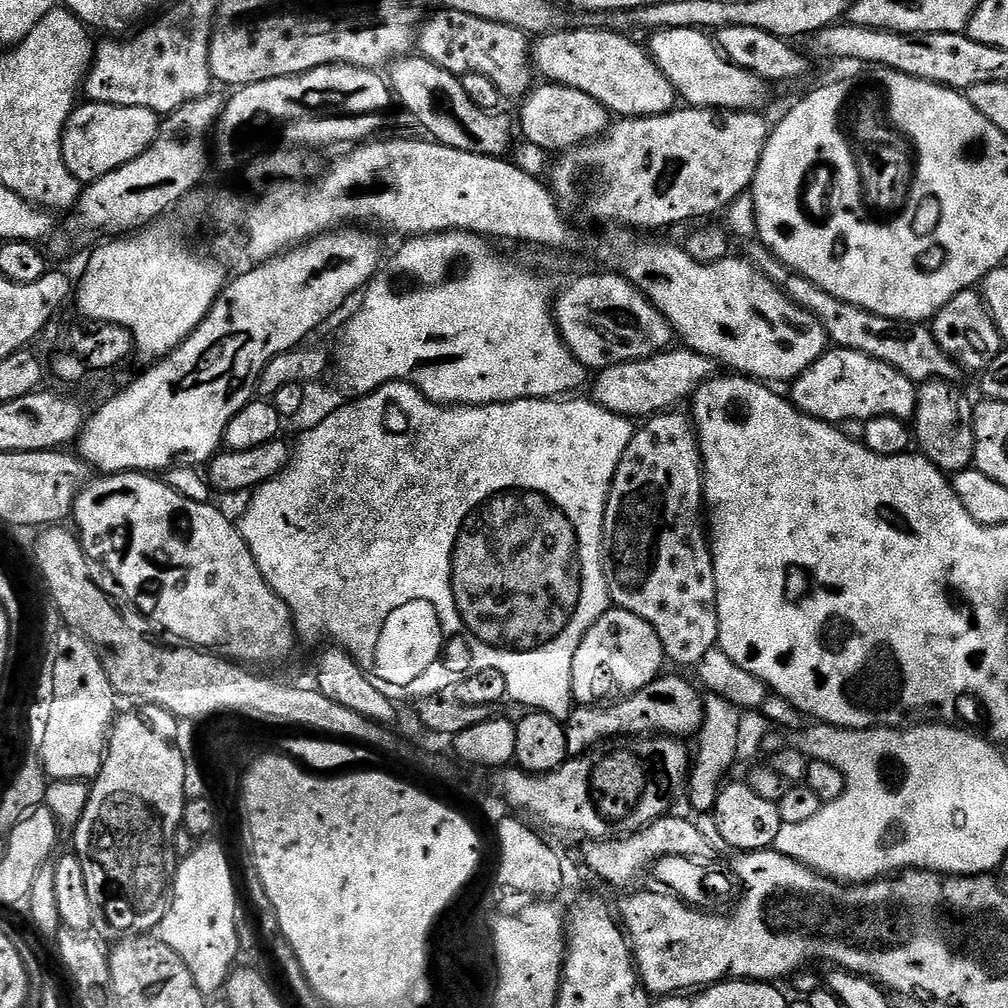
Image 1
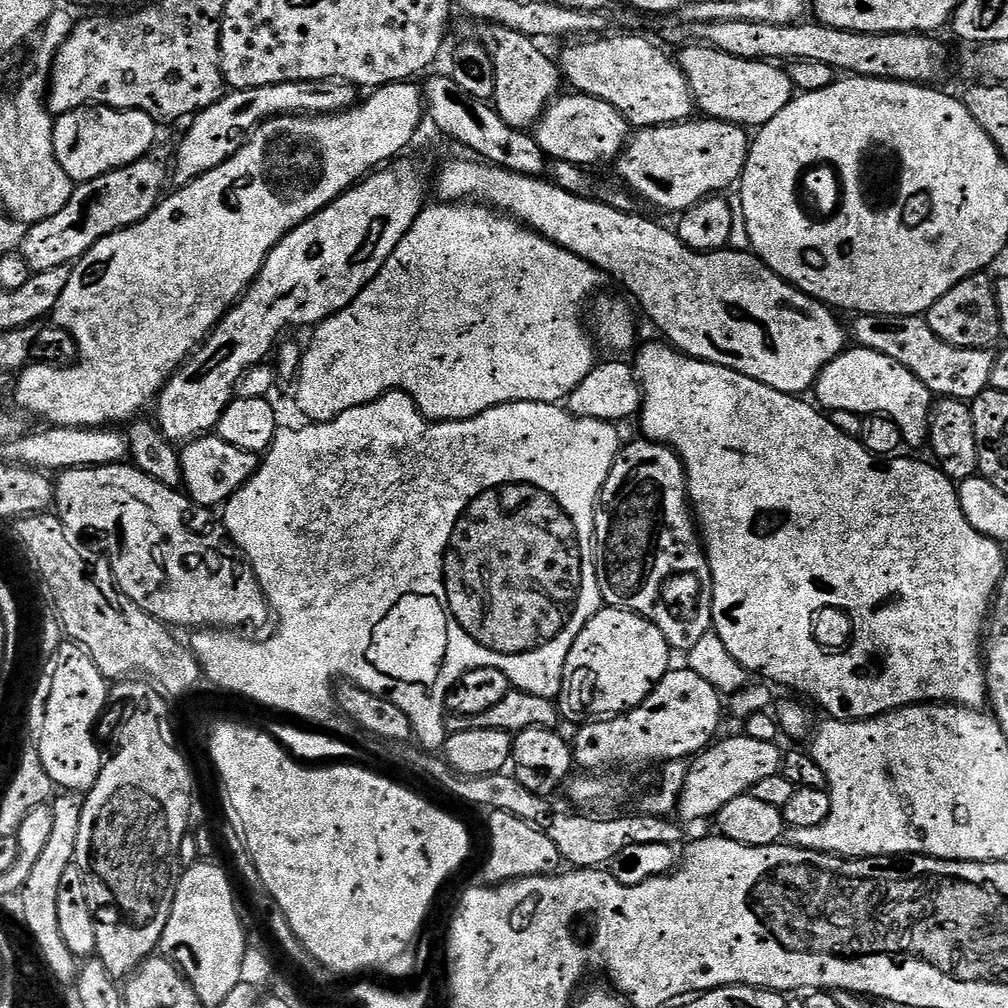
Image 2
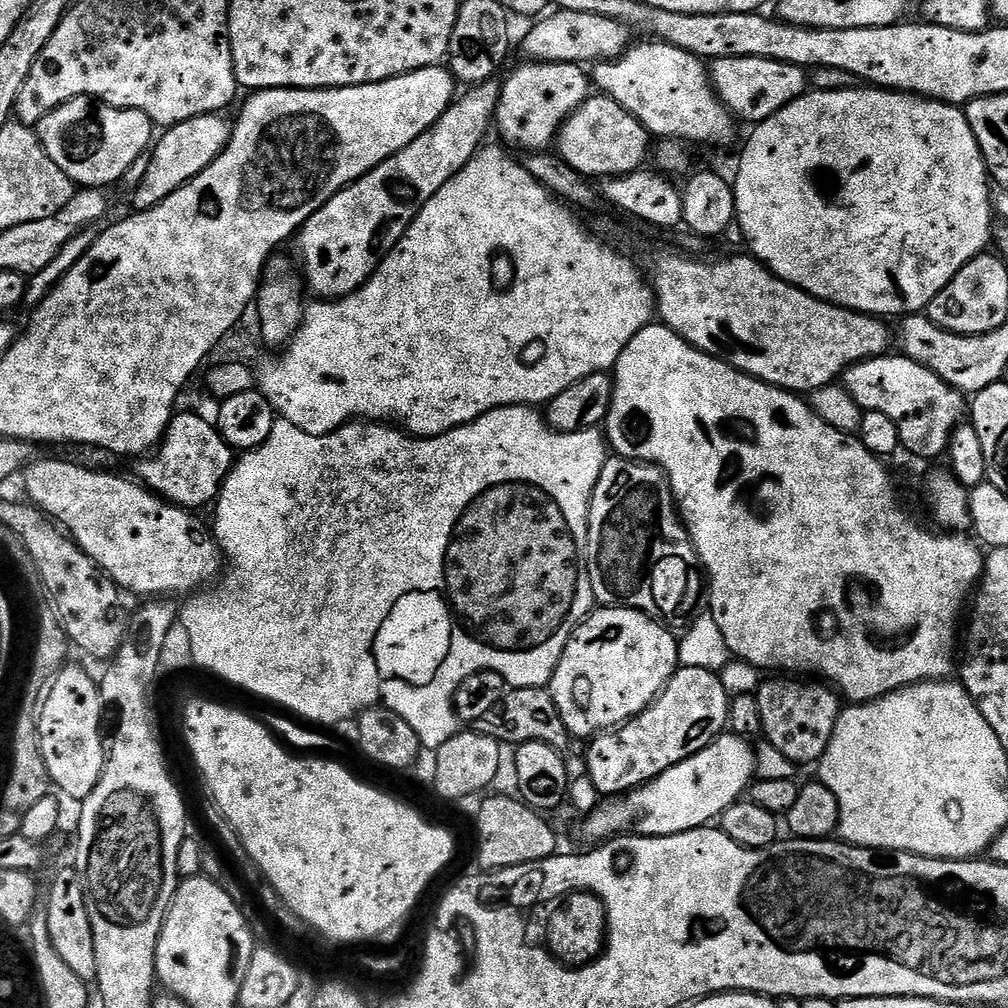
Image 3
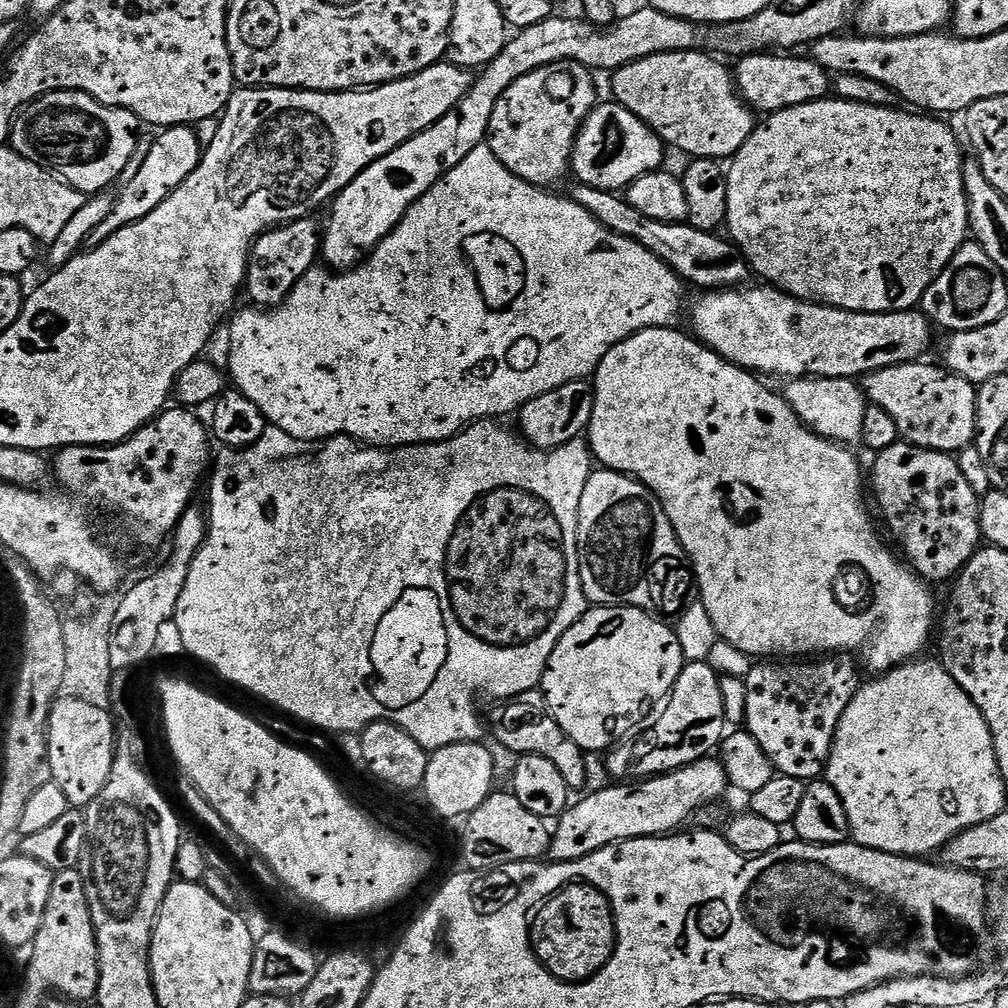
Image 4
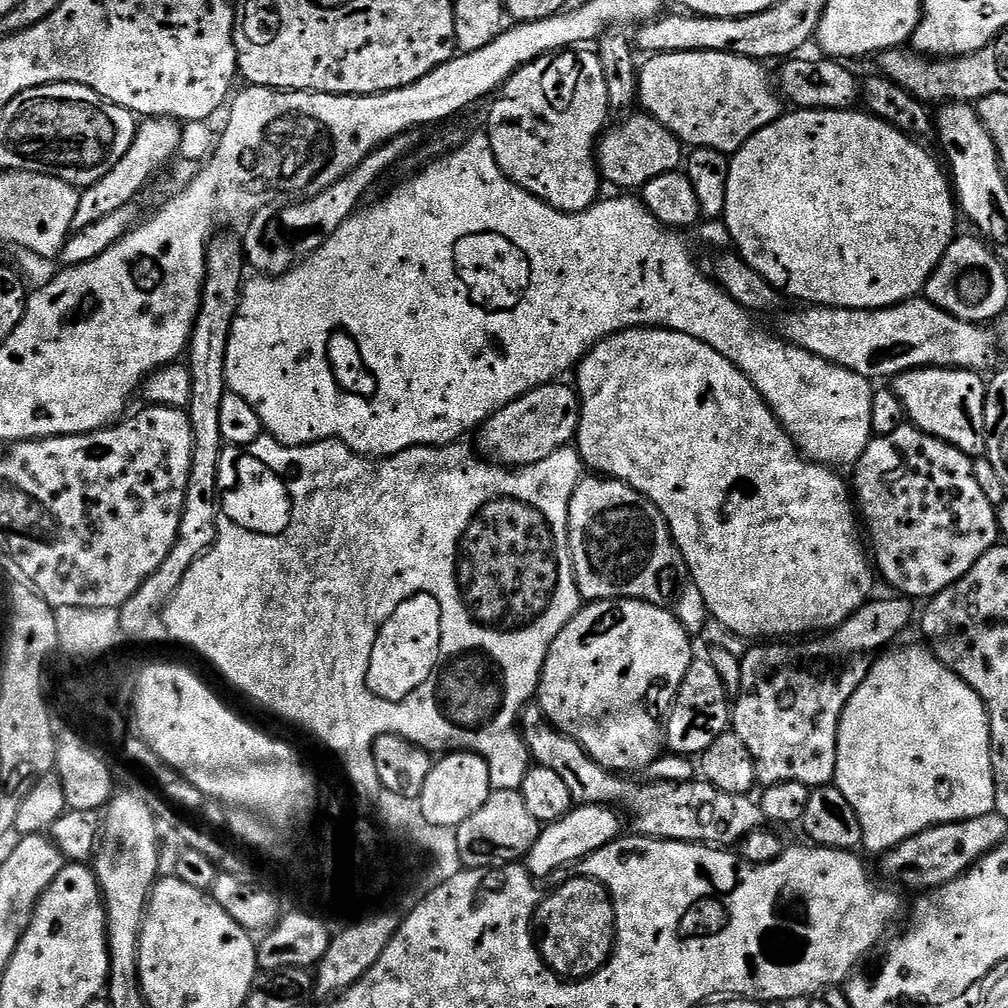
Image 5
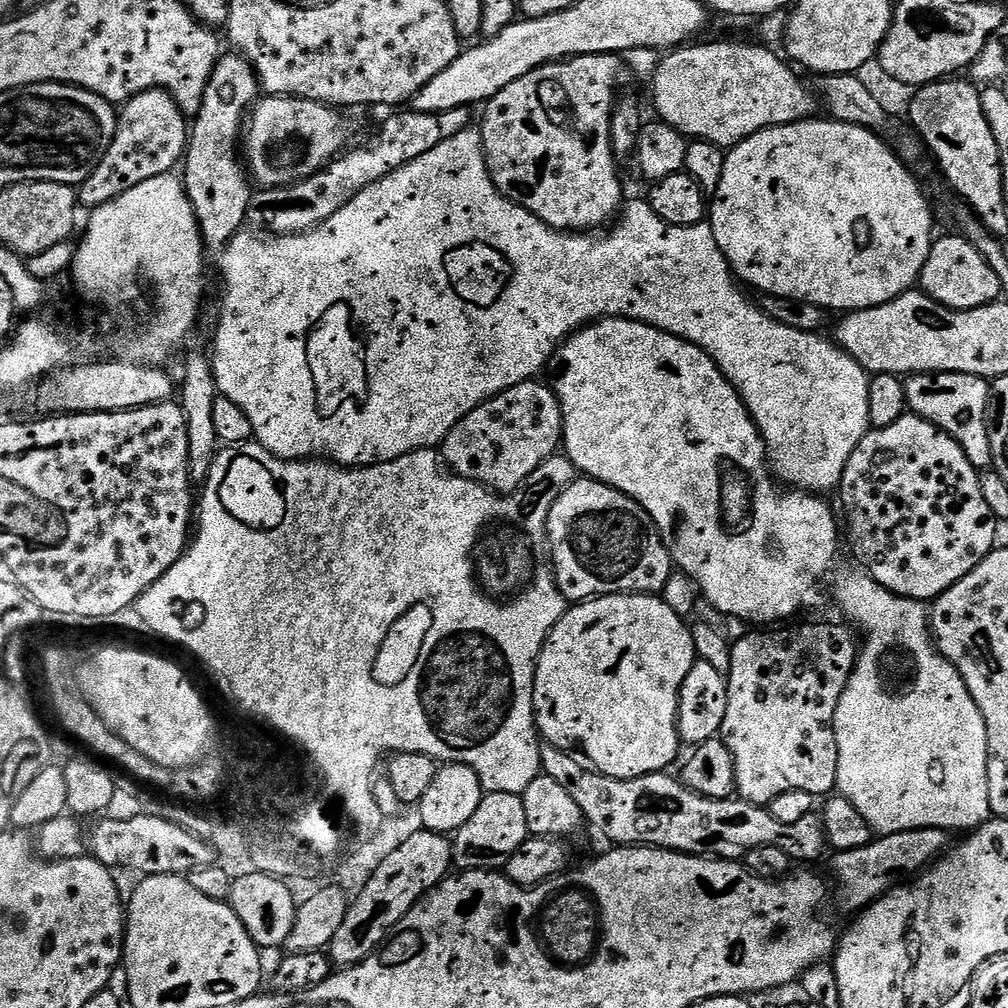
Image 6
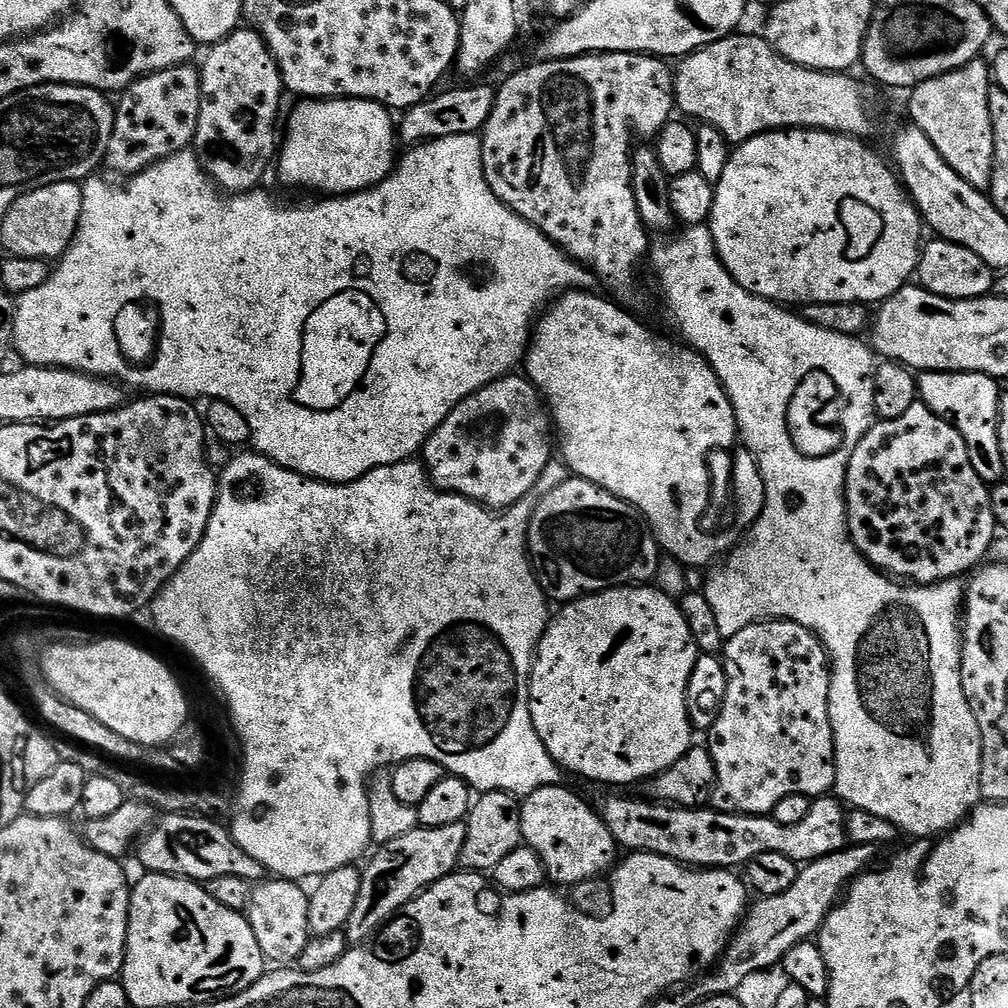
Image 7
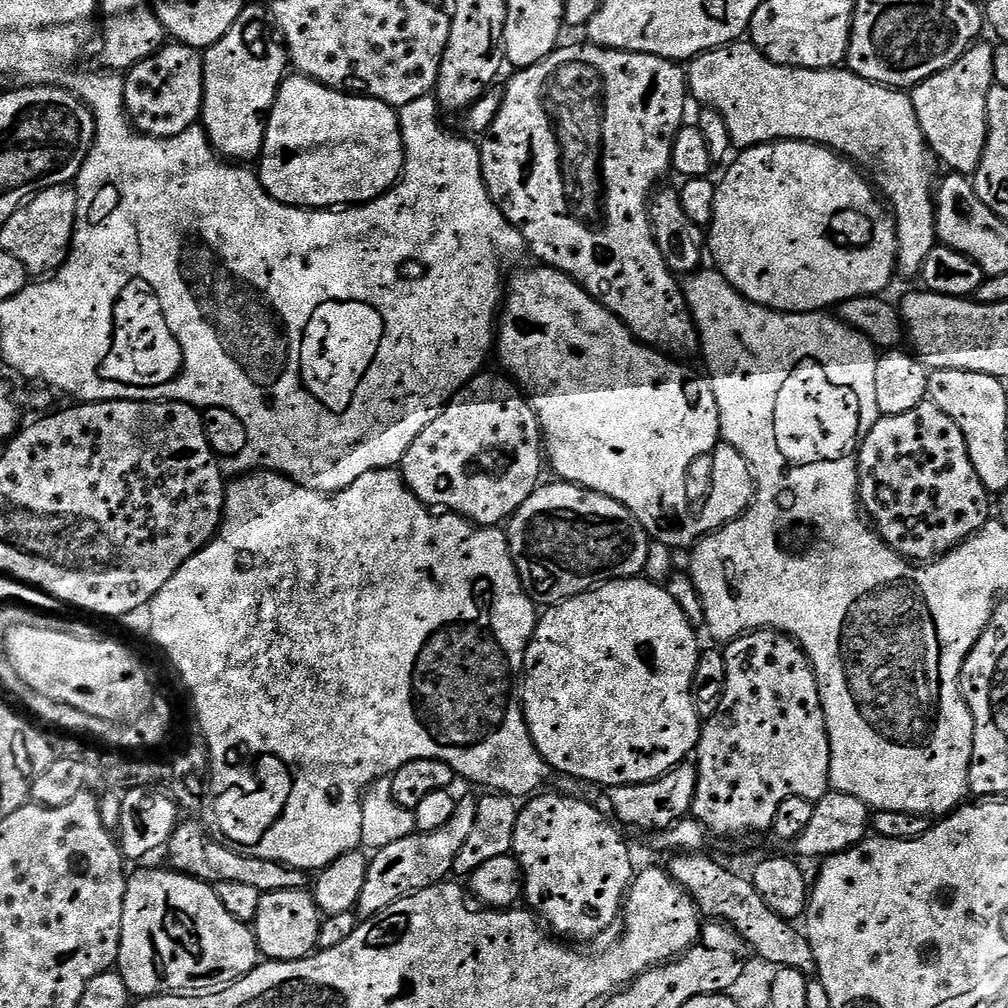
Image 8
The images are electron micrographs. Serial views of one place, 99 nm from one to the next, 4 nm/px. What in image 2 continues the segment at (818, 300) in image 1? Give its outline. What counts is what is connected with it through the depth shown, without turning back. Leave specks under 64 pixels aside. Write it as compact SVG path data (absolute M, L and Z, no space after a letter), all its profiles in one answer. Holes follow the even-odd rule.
M874 314L866 316L857 315L856 320L850 324L850 336L861 348L869 348L878 354L886 354L886 358L894 358L894 362L902 362L910 374L914 374L924 385L930 389L933 397L947 398L949 400L962 400L971 402L976 400L983 392L989 391L992 382L992 371L996 356L986 348L959 348L950 346L950 342L942 342L934 330L930 330L927 319L923 315L919 316L899 316L898 314Z

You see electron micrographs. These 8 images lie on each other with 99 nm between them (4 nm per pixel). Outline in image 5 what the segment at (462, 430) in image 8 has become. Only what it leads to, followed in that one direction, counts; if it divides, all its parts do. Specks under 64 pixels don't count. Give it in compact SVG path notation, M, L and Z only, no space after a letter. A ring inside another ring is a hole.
M553 382L530 390L522 398L502 406L478 429L476 444L479 455L489 462L512 470L528 468L531 464L550 458L560 448L575 441L580 425L580 393L571 383Z

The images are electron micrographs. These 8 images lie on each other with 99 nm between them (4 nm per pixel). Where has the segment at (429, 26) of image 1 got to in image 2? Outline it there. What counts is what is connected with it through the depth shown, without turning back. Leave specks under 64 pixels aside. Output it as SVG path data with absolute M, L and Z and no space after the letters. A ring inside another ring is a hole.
M495 26L483 29L482 40L491 49L494 70L496 71L496 94L494 107L498 115L510 126L531 129L541 116L548 111L549 104L557 99L561 91L562 73L560 65L539 48L537 41L531 36L523 36L514 30L506 30Z

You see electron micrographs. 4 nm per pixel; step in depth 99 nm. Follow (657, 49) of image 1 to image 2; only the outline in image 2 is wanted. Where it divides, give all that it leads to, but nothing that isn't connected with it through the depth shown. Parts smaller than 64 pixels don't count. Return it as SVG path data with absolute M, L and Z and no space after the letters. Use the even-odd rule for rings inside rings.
M699 42L689 43L679 52L678 63L688 80L695 107L699 111L701 108L705 117L739 124L745 130L759 130L778 110L786 110L793 98L792 80L779 63L734 58Z

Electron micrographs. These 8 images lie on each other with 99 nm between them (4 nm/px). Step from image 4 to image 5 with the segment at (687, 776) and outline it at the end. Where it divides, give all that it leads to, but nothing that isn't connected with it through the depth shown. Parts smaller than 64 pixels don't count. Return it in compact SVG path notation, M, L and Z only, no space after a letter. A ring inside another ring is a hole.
M581 804L573 807L561 820L541 827L538 842L529 850L526 857L528 873L537 878L551 878L557 872L573 864L579 864L588 856L593 856L613 840L620 839L620 816L621 813L617 809L602 804Z

